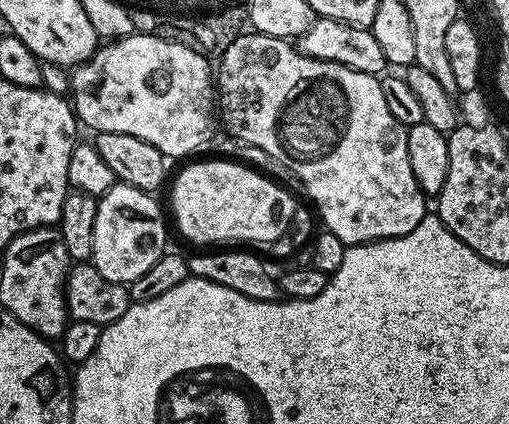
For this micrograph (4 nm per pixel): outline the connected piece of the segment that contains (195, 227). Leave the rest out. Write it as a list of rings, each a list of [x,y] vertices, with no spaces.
[[[199,160],[196,164],[187,164],[170,181],[171,212],[175,215],[175,224],[179,232],[195,246],[269,246],[281,234],[287,232],[287,226],[297,206],[281,185],[243,164],[234,164],[231,160]]]

